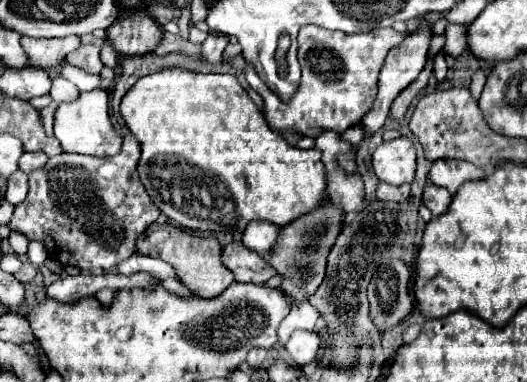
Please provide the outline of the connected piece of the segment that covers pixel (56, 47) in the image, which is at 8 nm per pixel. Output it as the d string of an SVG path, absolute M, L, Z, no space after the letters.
M70 35L70 37L60 37L60 39L32 39L32 37L22 37L20 39L22 49L28 55L28 61L32 67L54 67L64 57L80 47L80 37Z

